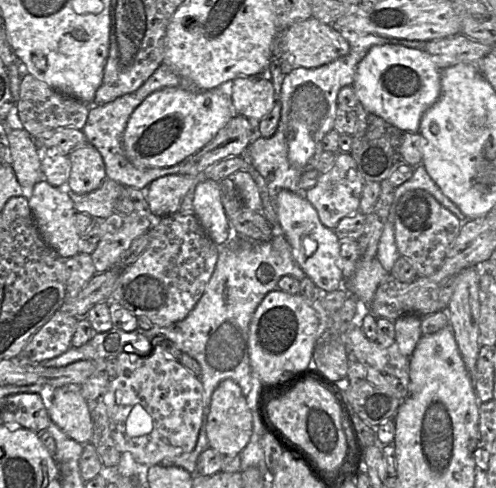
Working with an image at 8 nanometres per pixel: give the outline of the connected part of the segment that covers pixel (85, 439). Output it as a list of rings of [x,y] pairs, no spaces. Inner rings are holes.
[[[63,386],[53,390],[47,410],[51,422],[67,436],[85,445],[91,442],[93,423],[81,386]]]

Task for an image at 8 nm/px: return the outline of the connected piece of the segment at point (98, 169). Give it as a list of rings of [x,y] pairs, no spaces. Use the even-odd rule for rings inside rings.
[[[89,142],[72,150],[69,159],[71,171],[67,182],[72,193],[89,193],[97,189],[106,179],[102,156]]]

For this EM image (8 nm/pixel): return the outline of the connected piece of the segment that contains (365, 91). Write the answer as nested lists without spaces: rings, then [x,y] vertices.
[[[398,44],[373,46],[357,66],[352,87],[364,107],[403,132],[419,132],[423,114],[437,101],[441,69],[420,49]]]

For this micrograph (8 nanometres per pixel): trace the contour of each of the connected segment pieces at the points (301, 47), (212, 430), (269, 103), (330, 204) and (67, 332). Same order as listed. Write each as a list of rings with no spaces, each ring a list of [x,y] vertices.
[[[311,17],[280,31],[279,48],[294,68],[317,68],[347,55],[350,45],[333,26]]]
[[[226,379],[214,390],[209,406],[206,423],[206,435],[210,448],[224,456],[235,456],[248,444],[252,434],[252,412],[248,407],[239,385]]]
[[[263,77],[237,78],[231,87],[231,101],[235,116],[259,122],[275,105],[275,91],[271,80]]]
[[[339,151],[332,168],[320,174],[317,184],[306,190],[303,195],[317,210],[321,223],[334,230],[342,218],[359,211],[364,184],[351,154]]]
[[[58,310],[33,335],[17,358],[21,362],[40,364],[62,355],[71,347],[78,321],[67,312]]]

